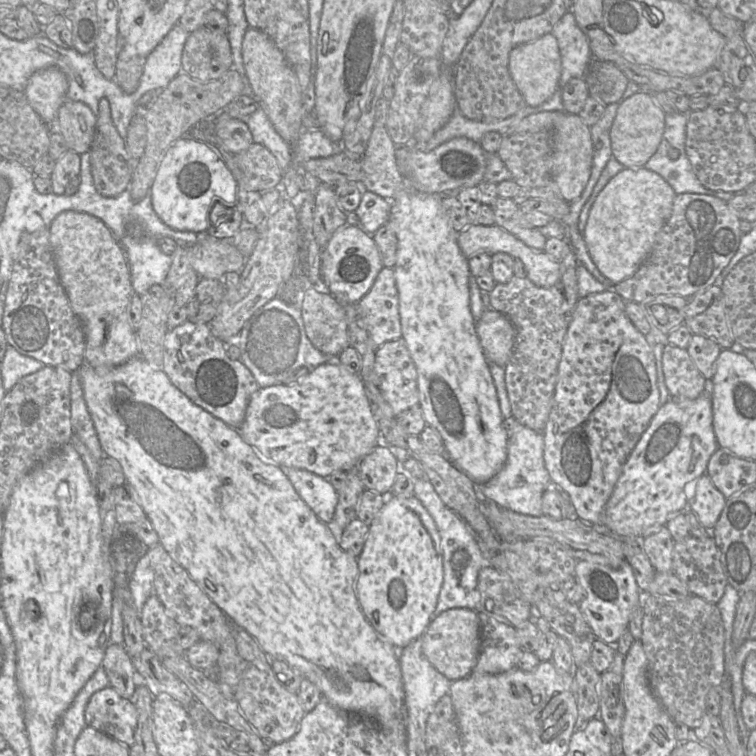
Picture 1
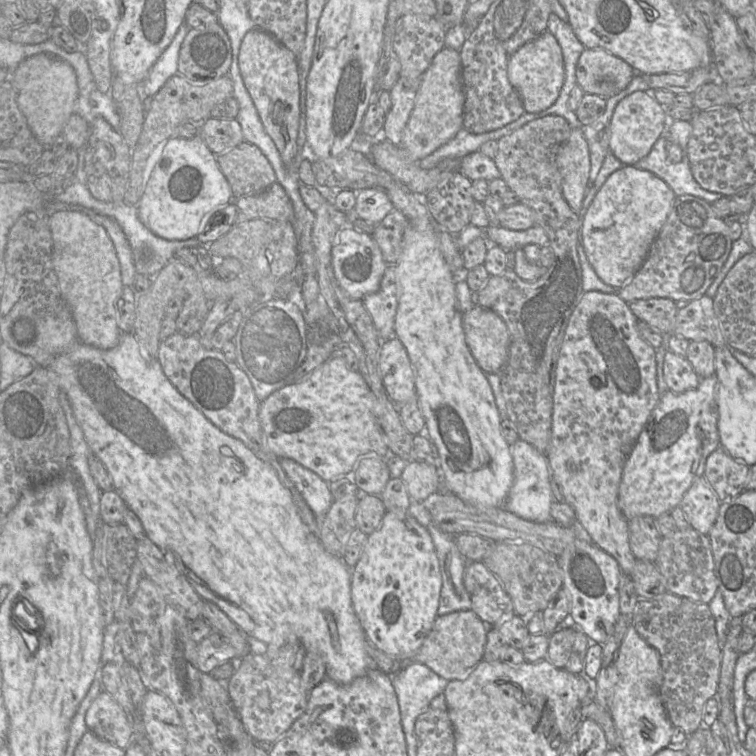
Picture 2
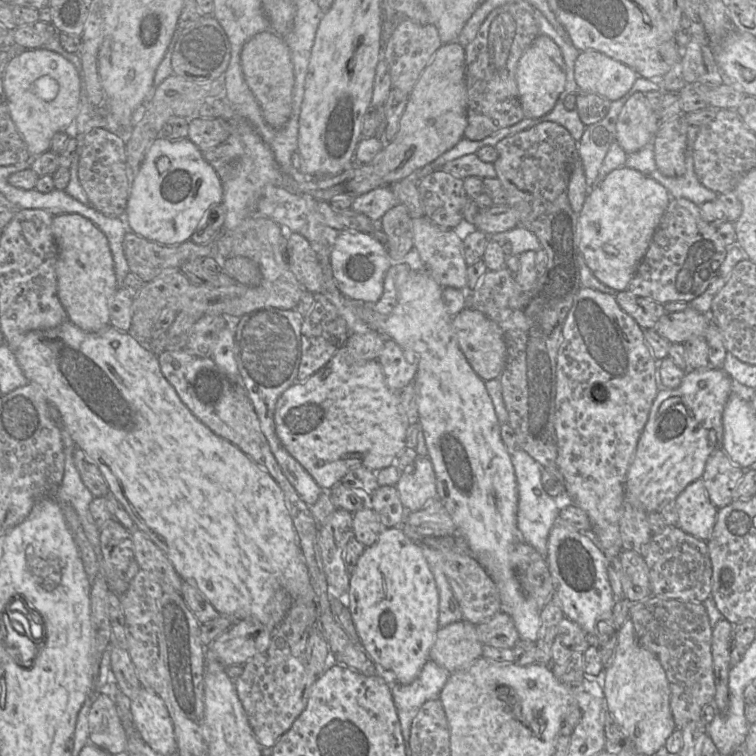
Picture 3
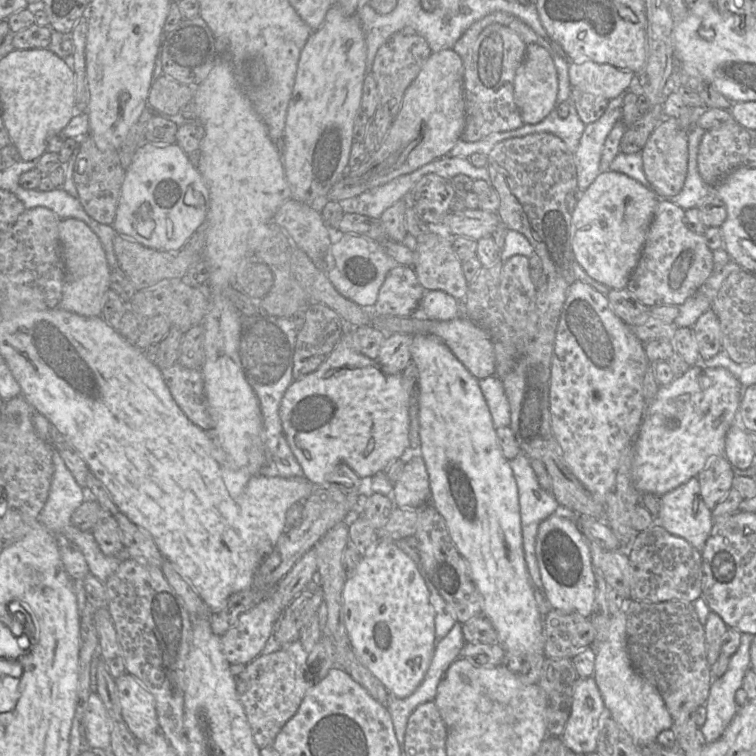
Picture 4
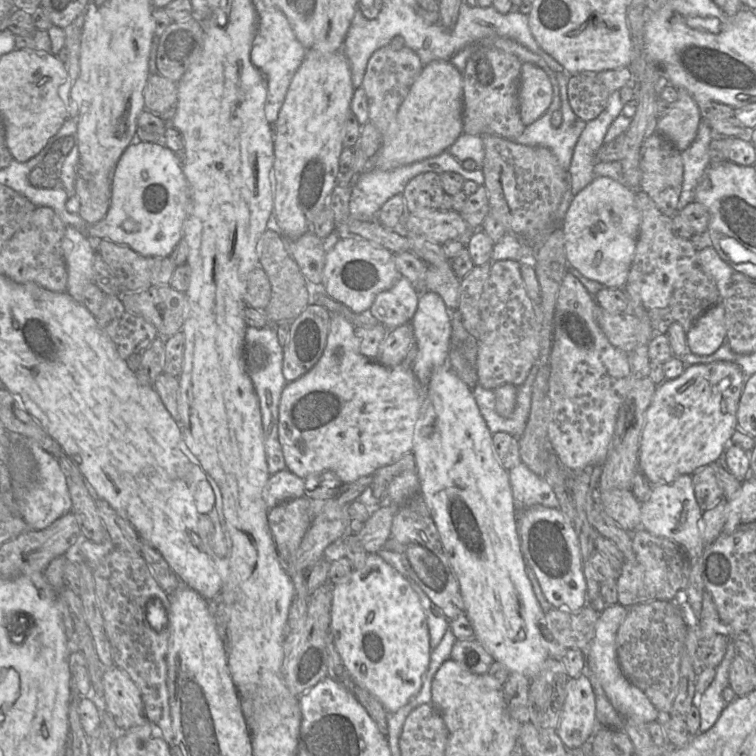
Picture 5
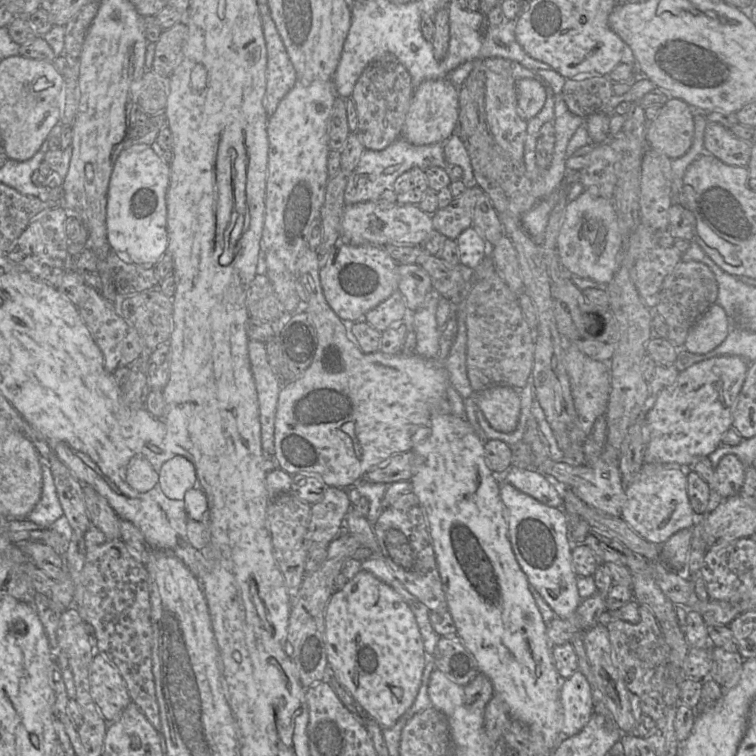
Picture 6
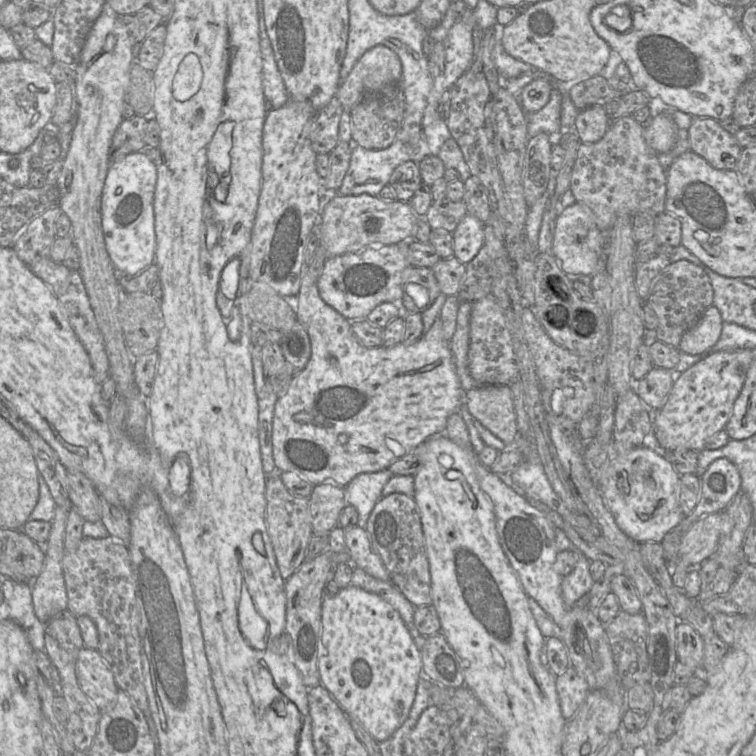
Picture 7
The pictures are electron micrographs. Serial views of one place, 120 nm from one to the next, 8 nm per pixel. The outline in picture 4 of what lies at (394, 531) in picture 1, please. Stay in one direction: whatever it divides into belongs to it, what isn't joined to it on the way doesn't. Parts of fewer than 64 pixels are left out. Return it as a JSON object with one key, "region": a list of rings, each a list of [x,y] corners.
{"region":[[[377,541],[361,557],[343,588],[345,627],[364,665],[397,698],[410,696],[430,666],[435,645],[435,610],[419,566],[393,541]]]}

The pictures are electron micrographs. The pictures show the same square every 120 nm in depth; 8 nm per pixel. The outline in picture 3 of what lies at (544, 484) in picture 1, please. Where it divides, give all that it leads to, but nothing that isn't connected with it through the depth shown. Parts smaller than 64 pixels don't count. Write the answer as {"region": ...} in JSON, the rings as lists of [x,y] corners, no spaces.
{"region":[[[517,448],[511,453],[511,461],[514,467],[517,489],[517,528],[520,539],[534,547],[542,556],[547,555],[547,541],[550,530],[558,522],[561,502],[559,498],[550,496],[541,483],[541,465],[527,452]]]}

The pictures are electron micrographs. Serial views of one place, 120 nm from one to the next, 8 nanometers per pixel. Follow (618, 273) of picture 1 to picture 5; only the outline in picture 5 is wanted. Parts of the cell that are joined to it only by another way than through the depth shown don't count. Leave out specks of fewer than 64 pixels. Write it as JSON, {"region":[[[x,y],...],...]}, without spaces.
{"region":[[[595,177],[571,201],[561,223],[568,265],[609,288],[624,288],[640,232],[636,191],[609,177]]]}

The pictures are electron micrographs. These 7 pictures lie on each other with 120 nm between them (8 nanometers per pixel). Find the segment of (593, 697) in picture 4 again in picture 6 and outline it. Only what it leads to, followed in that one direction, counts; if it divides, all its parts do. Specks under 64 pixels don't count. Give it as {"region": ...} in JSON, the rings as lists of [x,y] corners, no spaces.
{"region":[[[577,670],[562,681],[560,703],[563,712],[562,738],[579,733],[594,713],[592,688],[585,676]]]}

